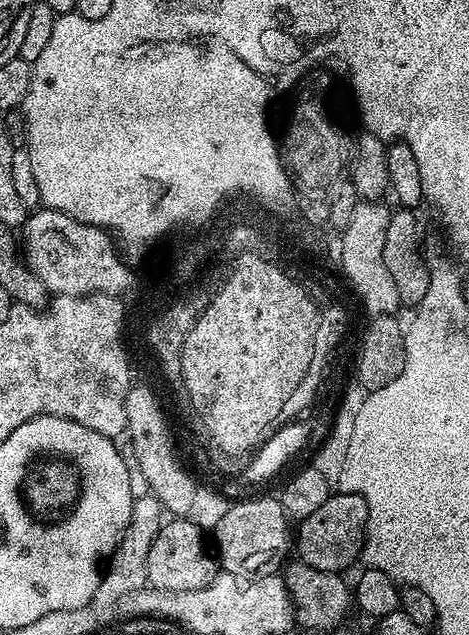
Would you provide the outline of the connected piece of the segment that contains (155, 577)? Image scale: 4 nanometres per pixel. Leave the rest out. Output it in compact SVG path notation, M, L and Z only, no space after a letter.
M174 517L163 522L160 533L156 533L156 541L152 541L152 549L148 549L146 581L149 586L161 591L187 591L204 589L214 580L216 559L207 532L205 535L192 520L190 517Z

